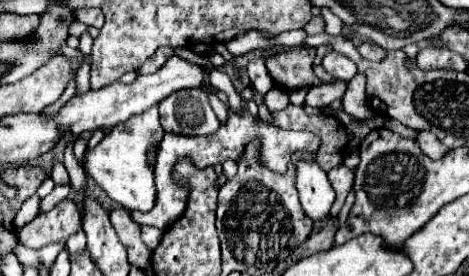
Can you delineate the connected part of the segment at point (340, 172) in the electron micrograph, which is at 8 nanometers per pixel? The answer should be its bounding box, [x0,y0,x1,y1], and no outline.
[329,165,353,217]

